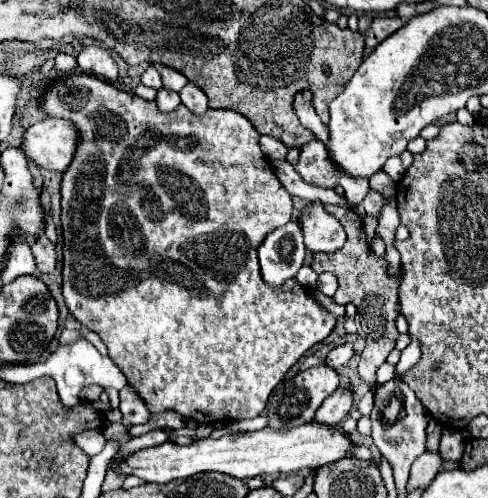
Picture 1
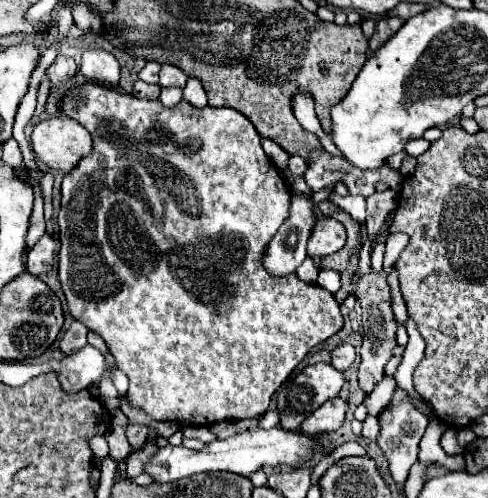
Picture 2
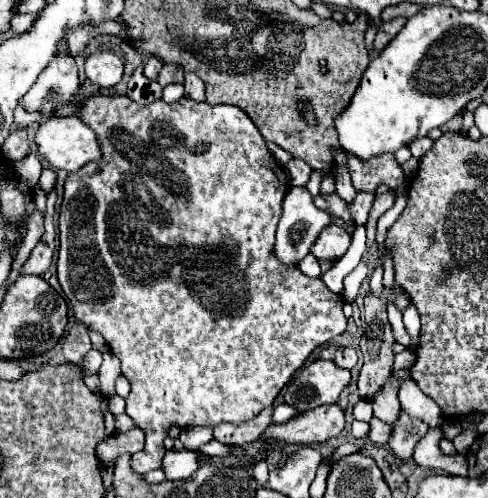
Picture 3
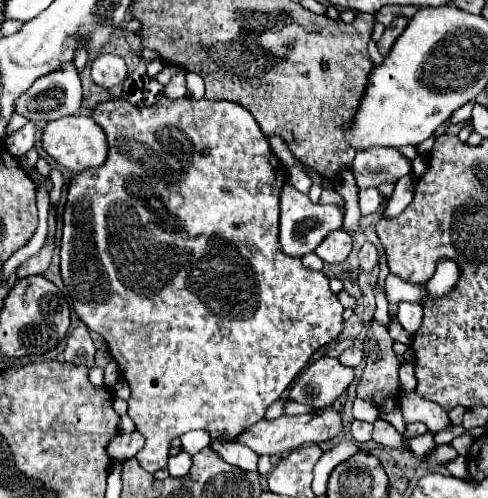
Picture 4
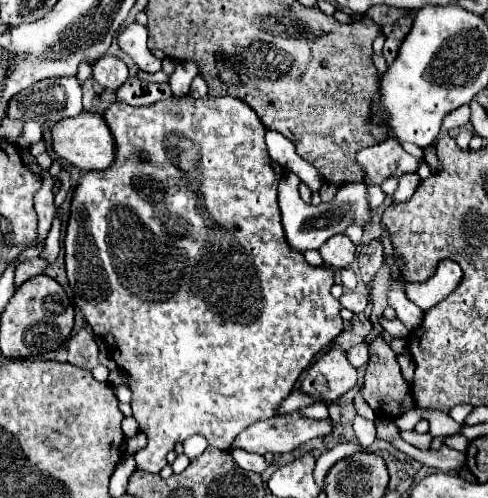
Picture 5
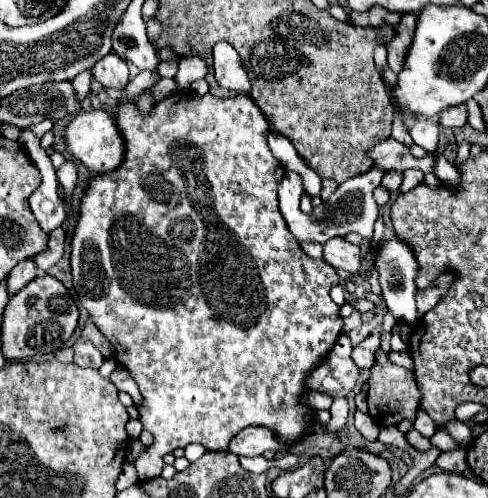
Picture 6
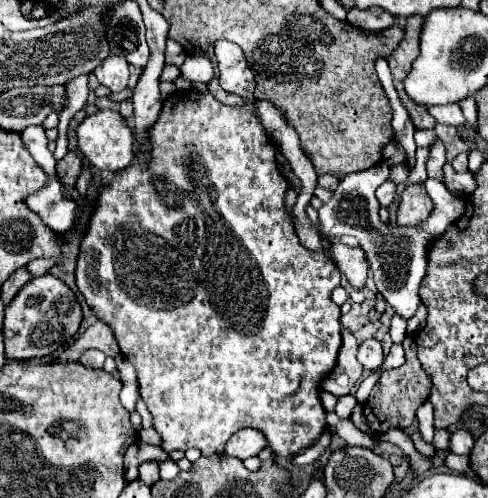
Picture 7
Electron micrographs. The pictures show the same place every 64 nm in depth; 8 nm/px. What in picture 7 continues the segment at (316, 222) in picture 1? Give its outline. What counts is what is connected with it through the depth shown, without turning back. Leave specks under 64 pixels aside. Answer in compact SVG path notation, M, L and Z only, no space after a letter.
M338 240L332 242L332 258L338 270L348 278L352 288L362 290L368 280L368 262L360 248L348 248Z

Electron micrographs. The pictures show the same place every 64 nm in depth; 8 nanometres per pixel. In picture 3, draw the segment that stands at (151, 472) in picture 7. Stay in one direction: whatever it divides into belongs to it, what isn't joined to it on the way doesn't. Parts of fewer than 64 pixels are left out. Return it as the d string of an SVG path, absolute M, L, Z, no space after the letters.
M92 96L82 104L78 116L88 122L88 126L92 126L100 136L102 158L100 162L86 164L66 178L64 202L60 210L58 280L70 300L76 320L86 324L88 330L100 332L112 354L122 362L122 374L132 386L126 398L126 414L146 434L144 450L132 454L132 468L140 474L146 474L162 466L162 458L166 454L164 438L172 426L206 426L214 430L224 422L242 424L254 420L266 406L276 400L278 392L306 362L314 348L340 336L346 330L346 316L342 314L344 302L338 294L328 290L322 278L310 278L302 274L296 264L282 264L276 258L276 226L282 212L282 198L288 190L288 176L286 168L274 160L260 130L250 120L250 116L242 112L242 108L230 104L210 106L208 102L196 102L186 96L172 104L156 100L148 106L140 106L128 96Z

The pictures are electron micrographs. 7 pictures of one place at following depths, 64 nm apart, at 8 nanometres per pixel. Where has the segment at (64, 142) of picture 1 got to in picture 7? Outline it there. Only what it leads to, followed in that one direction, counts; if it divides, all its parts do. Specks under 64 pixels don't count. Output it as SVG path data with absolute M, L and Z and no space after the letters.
M98 110L96 114L86 116L86 120L78 126L78 148L86 156L86 160L98 170L122 172L134 160L134 132L120 112L114 110Z

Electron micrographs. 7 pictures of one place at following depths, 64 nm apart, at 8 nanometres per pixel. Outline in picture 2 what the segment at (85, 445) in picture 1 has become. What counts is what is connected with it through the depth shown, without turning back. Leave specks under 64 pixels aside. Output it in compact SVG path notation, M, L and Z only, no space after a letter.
M94 436L94 438L90 440L90 448L92 448L92 452L94 452L94 456L96 456L98 460L110 456L110 448L108 448L108 442L106 442L104 436Z

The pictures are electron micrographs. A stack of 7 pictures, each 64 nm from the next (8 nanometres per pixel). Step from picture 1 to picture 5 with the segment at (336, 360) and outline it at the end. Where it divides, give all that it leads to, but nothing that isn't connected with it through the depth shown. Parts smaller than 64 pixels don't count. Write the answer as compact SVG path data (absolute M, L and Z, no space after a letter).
M362 342L362 344L354 346L354 348L350 348L350 350L346 352L346 356L348 356L350 364L354 364L356 368L362 368L362 366L366 366L366 362L370 360L368 348L370 348L370 344L368 344L368 342Z

